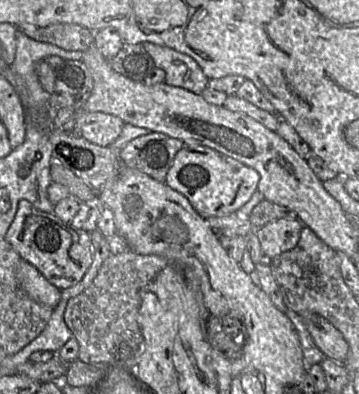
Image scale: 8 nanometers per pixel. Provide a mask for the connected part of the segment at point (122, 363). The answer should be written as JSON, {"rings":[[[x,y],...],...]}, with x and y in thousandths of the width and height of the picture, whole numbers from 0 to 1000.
{"rings":[[[370,635],[306,647],[256,721],[198,756],[181,779],[178,817],[220,876],[214,914],[240,924],[370,939],[401,891],[401,855],[384,817],[401,731],[471,673],[465,657]]]}

